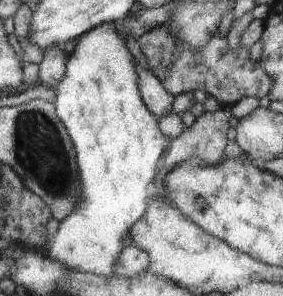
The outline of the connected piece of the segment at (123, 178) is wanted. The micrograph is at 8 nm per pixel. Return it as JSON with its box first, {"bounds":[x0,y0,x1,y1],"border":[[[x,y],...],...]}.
{"bounds":[47,22,169,278],"border":[[[108,22],[102,24],[100,27],[90,30],[85,33],[77,43],[70,59],[68,60],[67,72],[62,83],[56,89],[57,93],[57,112],[61,116],[62,121],[66,124],[66,127],[71,133],[74,143],[76,144],[79,153],[79,163],[82,165],[82,177],[81,181],[81,203],[72,214],[69,215],[63,222],[61,222],[61,228],[55,237],[52,238],[52,243],[47,252],[55,260],[65,263],[69,268],[74,271],[86,272],[89,274],[98,274],[106,276],[107,278],[117,275],[117,265],[121,258],[122,252],[125,250],[124,239],[131,235],[131,231],[138,222],[146,217],[146,212],[149,209],[150,193],[148,190],[153,189],[154,185],[161,175],[160,161],[162,161],[162,155],[166,155],[166,151],[169,149],[168,139],[162,133],[160,129],[159,117],[146,105],[145,98],[142,95],[141,90],[141,77],[139,76],[139,69],[137,63],[134,60],[134,55],[128,49],[126,45],[126,38],[121,34],[119,30],[118,22]]]}

